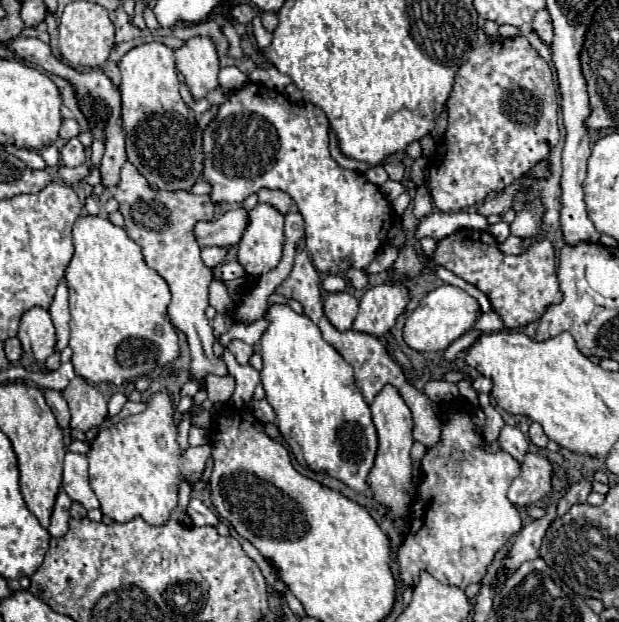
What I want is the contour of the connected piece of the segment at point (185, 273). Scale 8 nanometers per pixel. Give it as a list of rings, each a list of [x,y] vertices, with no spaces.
[[[122,178],[122,182],[128,180],[130,184],[118,184],[120,192],[134,192],[134,194],[114,194],[114,198],[120,204],[120,212],[126,220],[126,232],[128,236],[142,248],[144,262],[158,272],[172,294],[172,300],[168,304],[168,318],[174,328],[182,330],[188,338],[192,362],[190,362],[190,374],[194,376],[206,376],[206,374],[228,374],[226,364],[222,358],[216,358],[212,352],[212,344],[216,342],[212,326],[208,318],[204,316],[204,310],[208,306],[208,284],[214,278],[212,270],[206,268],[200,260],[200,246],[196,244],[196,238],[192,236],[192,228],[196,220],[212,220],[216,206],[210,200],[210,196],[196,196],[192,192],[176,192],[176,196],[168,196],[168,192],[152,192],[148,188],[146,180],[142,178]]]

